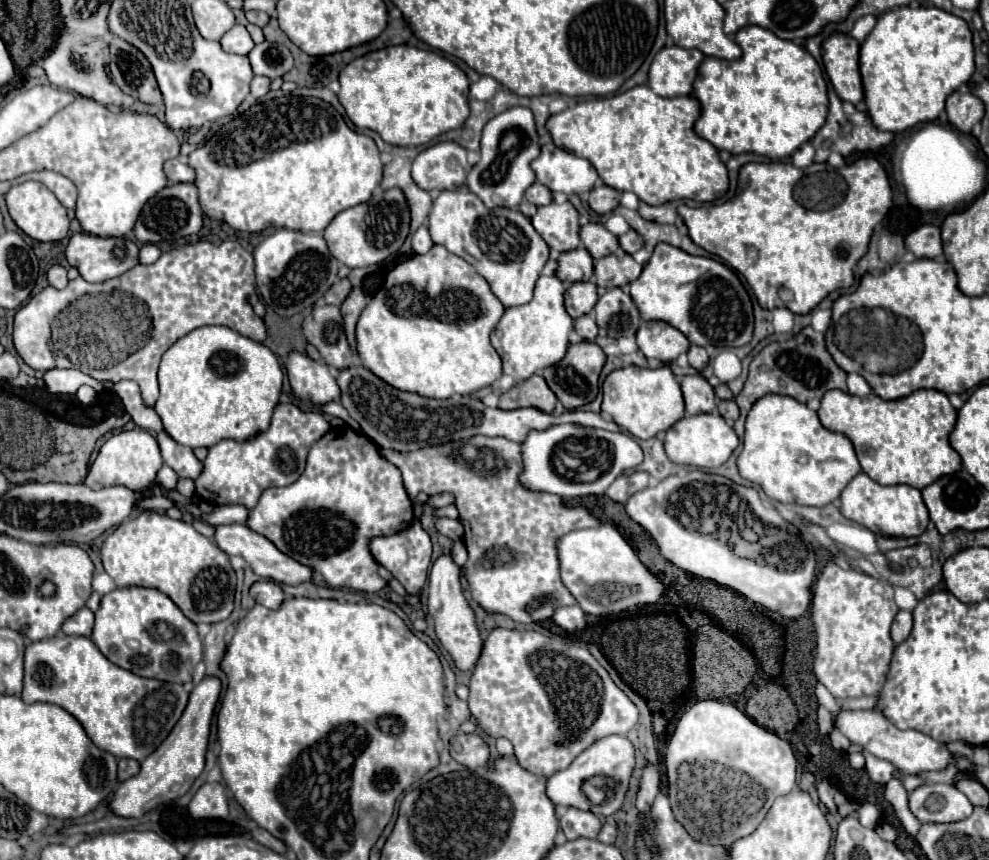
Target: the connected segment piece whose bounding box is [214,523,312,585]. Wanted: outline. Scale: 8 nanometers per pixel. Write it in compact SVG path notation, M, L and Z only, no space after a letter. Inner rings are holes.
M218 525L214 527L214 541L218 543L218 547L228 553L228 555L238 555L242 557L256 575L264 577L264 579L272 579L276 583L286 583L286 585L298 585L302 581L310 581L312 577L312 569L300 565L298 561L290 559L288 555L284 555L282 551L278 551L274 547L274 543L270 543L264 535L258 535L256 531L252 531L248 525Z

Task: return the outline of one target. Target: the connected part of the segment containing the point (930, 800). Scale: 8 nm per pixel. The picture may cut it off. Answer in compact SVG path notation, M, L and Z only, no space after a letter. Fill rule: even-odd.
M948 783L920 785L910 793L910 811L920 823L954 823L972 813L972 803L964 793Z

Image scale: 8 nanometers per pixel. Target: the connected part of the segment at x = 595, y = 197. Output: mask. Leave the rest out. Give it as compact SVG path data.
M596 185L592 191L590 191L590 199L588 199L588 205L604 215L604 213L610 213L614 211L618 205L620 205L620 191L608 187L608 185Z

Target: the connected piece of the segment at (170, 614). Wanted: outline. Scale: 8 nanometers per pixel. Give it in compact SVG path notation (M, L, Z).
M124 587L104 595L90 639L118 667L158 681L188 683L194 667L202 661L202 641L196 625L158 589Z

